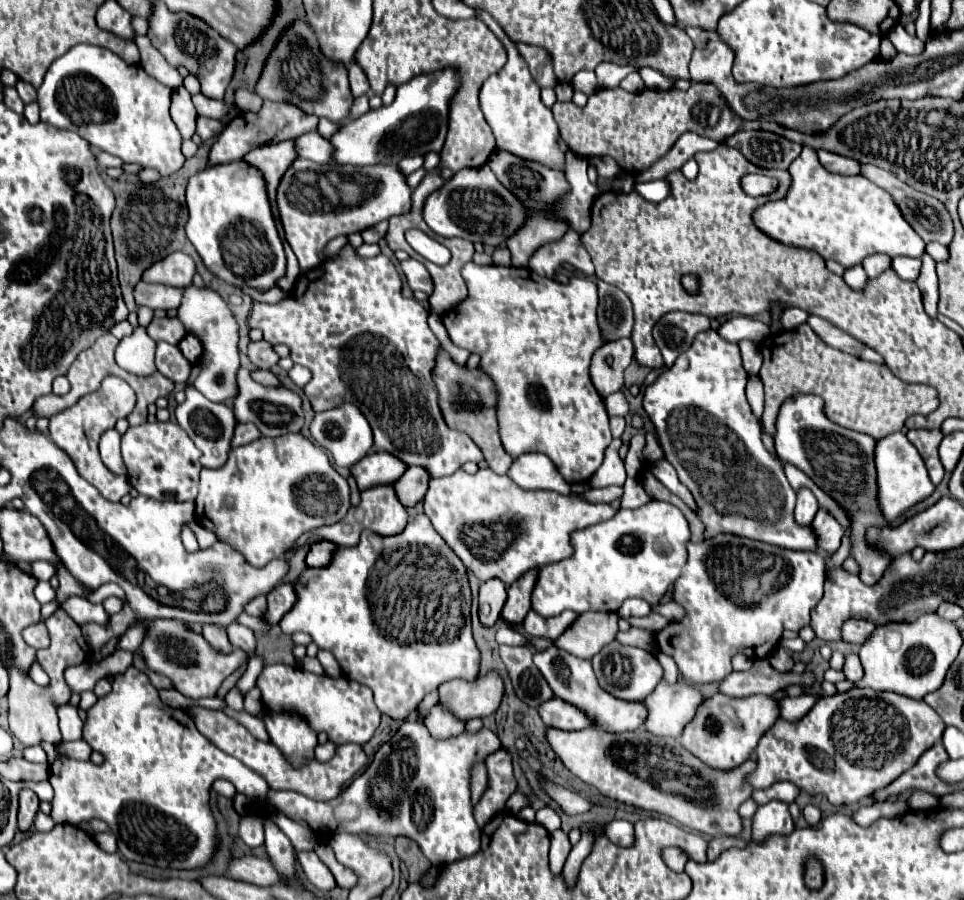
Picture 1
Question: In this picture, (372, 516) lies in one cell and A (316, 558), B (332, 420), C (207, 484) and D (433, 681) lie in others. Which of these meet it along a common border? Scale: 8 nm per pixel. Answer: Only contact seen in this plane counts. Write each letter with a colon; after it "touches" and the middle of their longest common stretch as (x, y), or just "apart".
A: touches (328, 541)
B: apart
C: touches (333, 523)
D: touches (375, 533)

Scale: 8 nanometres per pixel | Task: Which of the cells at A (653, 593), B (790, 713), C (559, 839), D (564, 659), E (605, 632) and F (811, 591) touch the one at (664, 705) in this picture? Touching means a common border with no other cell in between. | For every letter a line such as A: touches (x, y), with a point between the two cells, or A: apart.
A: apart
B: apart
C: apart
D: touches (646, 714)
E: apart
F: touches (688, 682)

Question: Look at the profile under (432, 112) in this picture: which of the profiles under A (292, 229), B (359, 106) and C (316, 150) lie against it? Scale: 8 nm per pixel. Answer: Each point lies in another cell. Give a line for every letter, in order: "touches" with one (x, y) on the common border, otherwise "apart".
A: touches (363, 166)
B: touches (357, 117)
C: touches (332, 148)

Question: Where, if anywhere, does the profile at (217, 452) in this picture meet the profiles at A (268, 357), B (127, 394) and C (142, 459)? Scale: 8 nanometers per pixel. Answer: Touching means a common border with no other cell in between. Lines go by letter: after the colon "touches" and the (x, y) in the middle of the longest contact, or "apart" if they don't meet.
A: apart
B: apart
C: touches (192, 441)

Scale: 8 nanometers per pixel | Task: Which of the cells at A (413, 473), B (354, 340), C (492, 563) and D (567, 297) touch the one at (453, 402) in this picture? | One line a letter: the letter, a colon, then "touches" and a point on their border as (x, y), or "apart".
A: apart
B: touches (442, 412)
C: touches (496, 472)
D: touches (495, 411)

